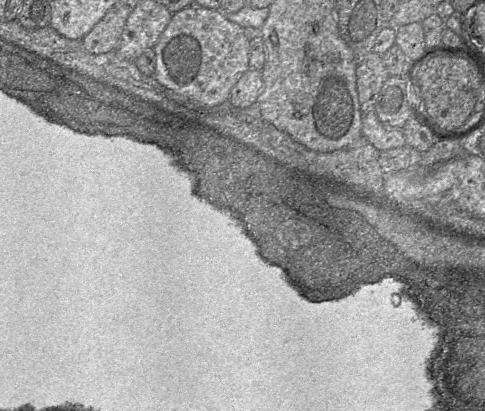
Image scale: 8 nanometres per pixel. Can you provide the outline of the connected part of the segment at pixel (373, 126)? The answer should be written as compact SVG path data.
M374 108L362 113L362 136L378 151L405 146L402 128L382 124Z

